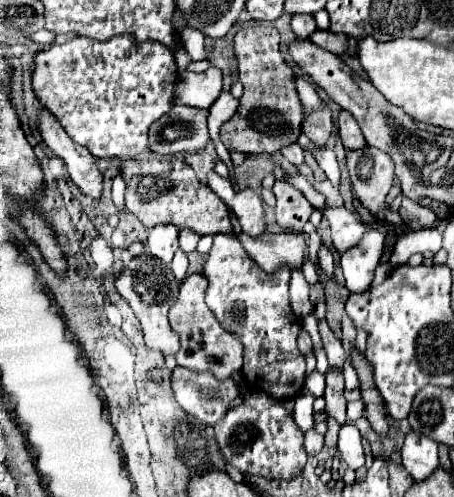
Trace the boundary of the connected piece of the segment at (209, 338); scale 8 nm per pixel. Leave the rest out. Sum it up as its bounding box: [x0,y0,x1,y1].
[169,275,243,379]

